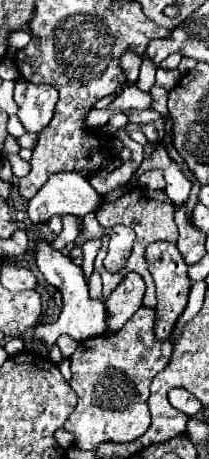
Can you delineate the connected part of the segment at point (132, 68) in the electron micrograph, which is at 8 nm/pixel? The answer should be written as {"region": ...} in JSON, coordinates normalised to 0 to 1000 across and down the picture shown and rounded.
{"region":[[[612,111],[603,120],[584,120],[584,129],[574,129],[574,146],[584,146],[584,155],[603,159],[612,176],[632,176],[632,181],[660,172],[670,142],[679,142],[679,124],[641,120],[632,111]]]}

